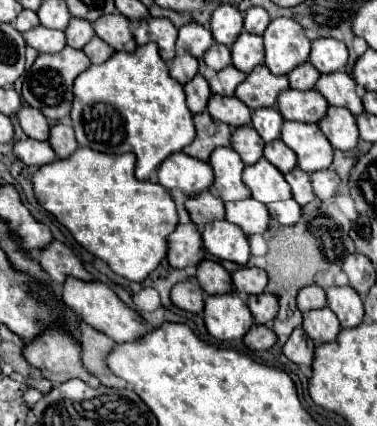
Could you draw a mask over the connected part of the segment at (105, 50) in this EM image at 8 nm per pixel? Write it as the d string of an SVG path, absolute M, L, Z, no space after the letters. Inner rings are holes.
M94 36L82 50L76 50L76 48L66 46L62 52L56 52L56 54L40 54L36 58L36 62L32 64L32 68L24 76L22 98L32 108L40 110L52 122L58 122L58 120L62 120L62 118L66 118L70 114L72 98L74 98L72 84L74 84L76 76L80 72L84 72L90 66L90 62L92 64L102 64L102 62L106 62L114 54L114 50L104 40L100 40L98 36ZM88 58L90 58L90 62L88 62Z

